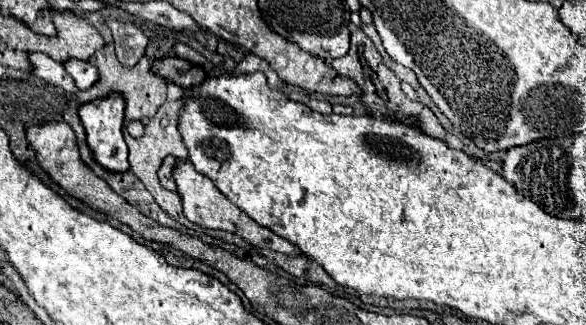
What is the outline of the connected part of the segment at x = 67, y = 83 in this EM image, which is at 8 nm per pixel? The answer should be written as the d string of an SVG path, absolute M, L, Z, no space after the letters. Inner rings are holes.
M31 52L29 56L29 64L31 64L31 72L35 76L39 76L41 80L49 82L49 84L57 84L67 92L77 92L77 86L73 84L73 78L63 70L63 66L59 62L55 62L53 58L41 54L41 52Z

